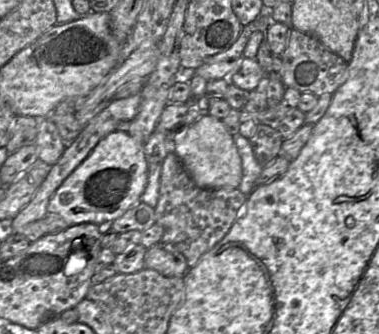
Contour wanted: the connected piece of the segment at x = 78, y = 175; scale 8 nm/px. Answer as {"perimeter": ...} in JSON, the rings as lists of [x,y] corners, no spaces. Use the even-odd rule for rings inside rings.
{"perimeter":[[[114,130],[101,139],[87,158],[63,181],[49,201],[49,214],[60,215],[70,226],[93,223],[105,227],[134,207],[146,188],[148,165],[144,143],[128,132]]]}

